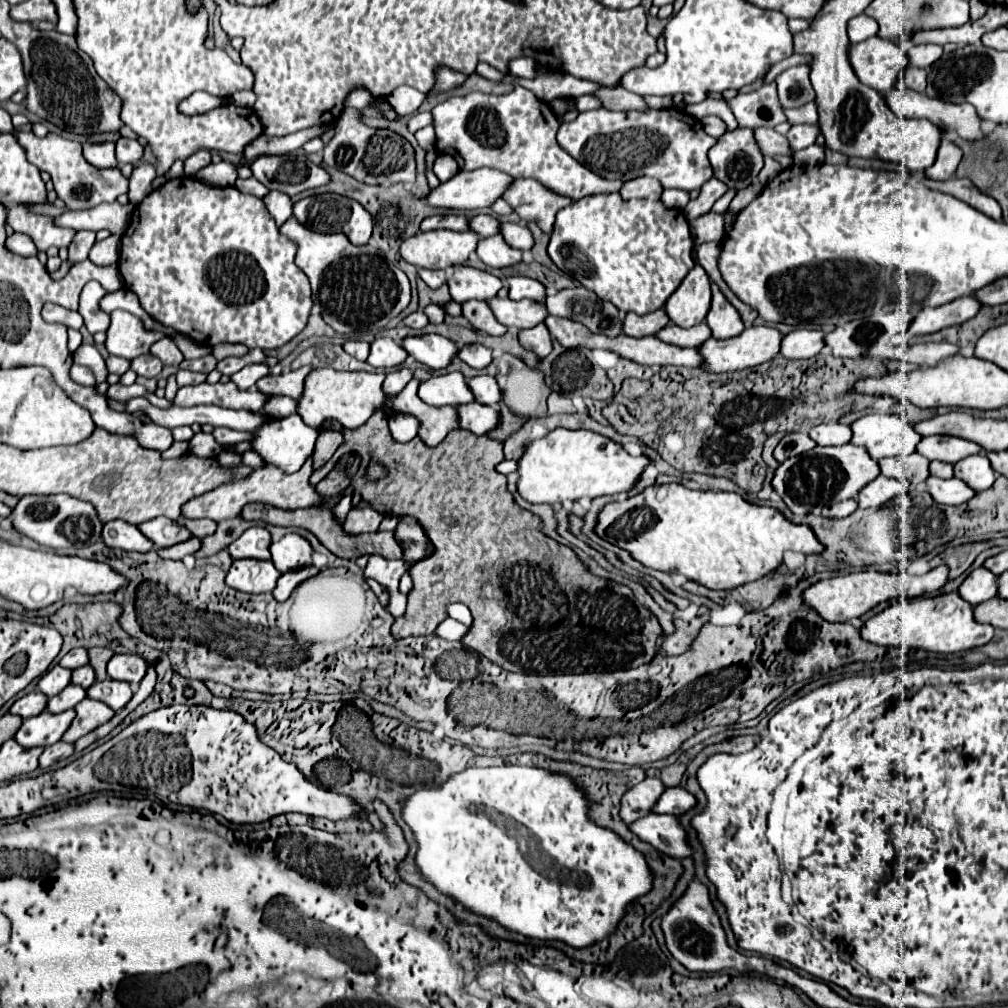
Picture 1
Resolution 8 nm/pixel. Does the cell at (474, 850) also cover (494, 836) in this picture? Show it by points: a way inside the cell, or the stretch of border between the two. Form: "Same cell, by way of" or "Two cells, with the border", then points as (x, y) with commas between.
Same cell, by way of (485, 847)

